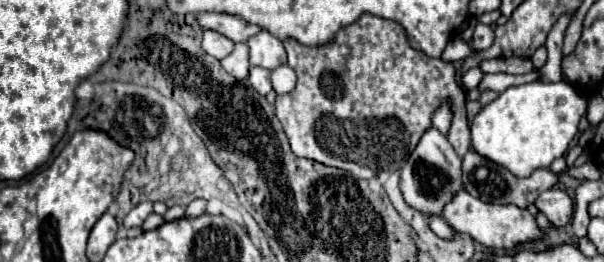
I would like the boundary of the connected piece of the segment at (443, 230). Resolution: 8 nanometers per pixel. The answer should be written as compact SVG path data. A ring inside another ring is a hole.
M430 214L430 216L426 216L426 222L436 236L440 236L440 238L452 238L454 236L454 230L444 222L444 218Z

